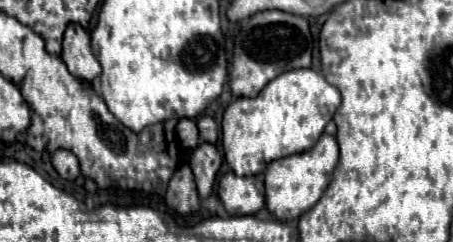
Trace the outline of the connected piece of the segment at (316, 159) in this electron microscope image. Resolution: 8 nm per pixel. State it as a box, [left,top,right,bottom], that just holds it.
[265,134,339,222]

